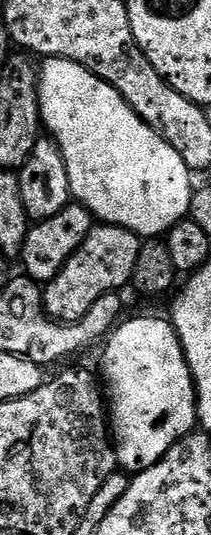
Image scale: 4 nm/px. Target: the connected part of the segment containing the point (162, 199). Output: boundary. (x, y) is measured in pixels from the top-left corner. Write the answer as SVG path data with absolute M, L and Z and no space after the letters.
M46 58L39 66L37 91L39 92L41 124L47 131L48 137L56 142L59 152L63 156L63 164L67 164L67 180L71 184L71 195L91 211L98 223L106 226L122 226L124 230L130 230L132 234L146 239L168 235L170 228L188 215L191 196L195 189L194 175L191 173L189 165L185 163L183 156L179 156L179 152L175 152L175 148L171 148L171 144L167 144L167 140L163 140L163 136L159 136L159 132L155 132L155 128L151 128L130 108L127 100L123 100L123 96L114 86L107 84L99 76L95 76L83 64L72 62L66 58Z

